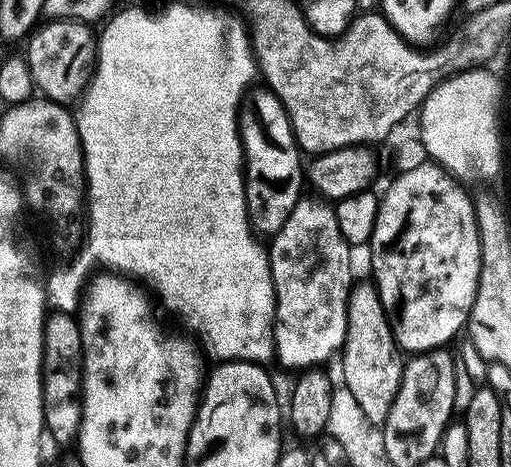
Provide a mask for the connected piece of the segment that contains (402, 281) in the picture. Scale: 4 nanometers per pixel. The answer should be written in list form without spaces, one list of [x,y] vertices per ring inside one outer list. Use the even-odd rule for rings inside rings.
[[[431,161],[395,177],[397,179],[380,199],[378,217],[374,221],[374,233],[370,240],[371,278],[401,352],[435,351],[448,345],[459,331],[465,330],[476,300],[480,284],[480,226],[476,224],[476,207],[460,188],[463,186],[443,167]]]

